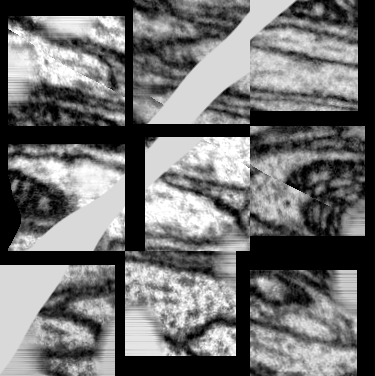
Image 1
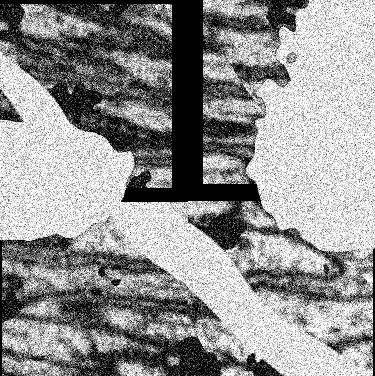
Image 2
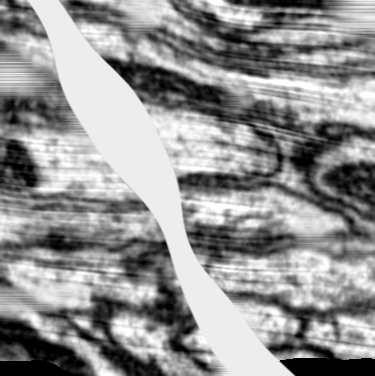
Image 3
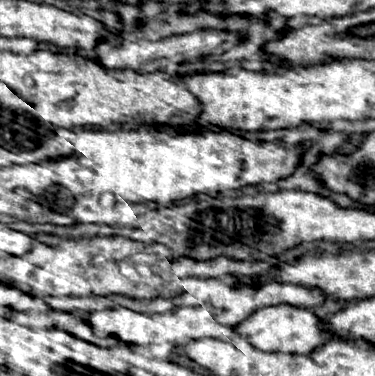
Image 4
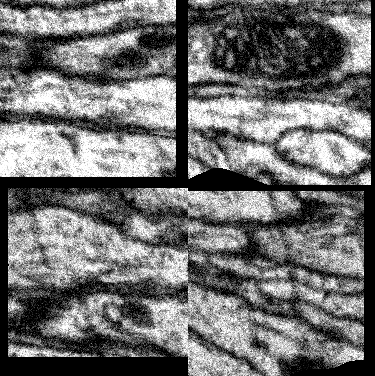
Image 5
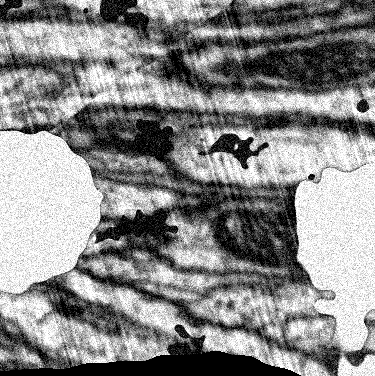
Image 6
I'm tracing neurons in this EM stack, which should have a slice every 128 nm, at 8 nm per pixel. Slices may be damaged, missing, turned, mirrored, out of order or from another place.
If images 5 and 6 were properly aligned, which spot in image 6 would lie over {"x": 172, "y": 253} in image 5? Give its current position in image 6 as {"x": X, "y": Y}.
{"x": 179, "y": 79}

